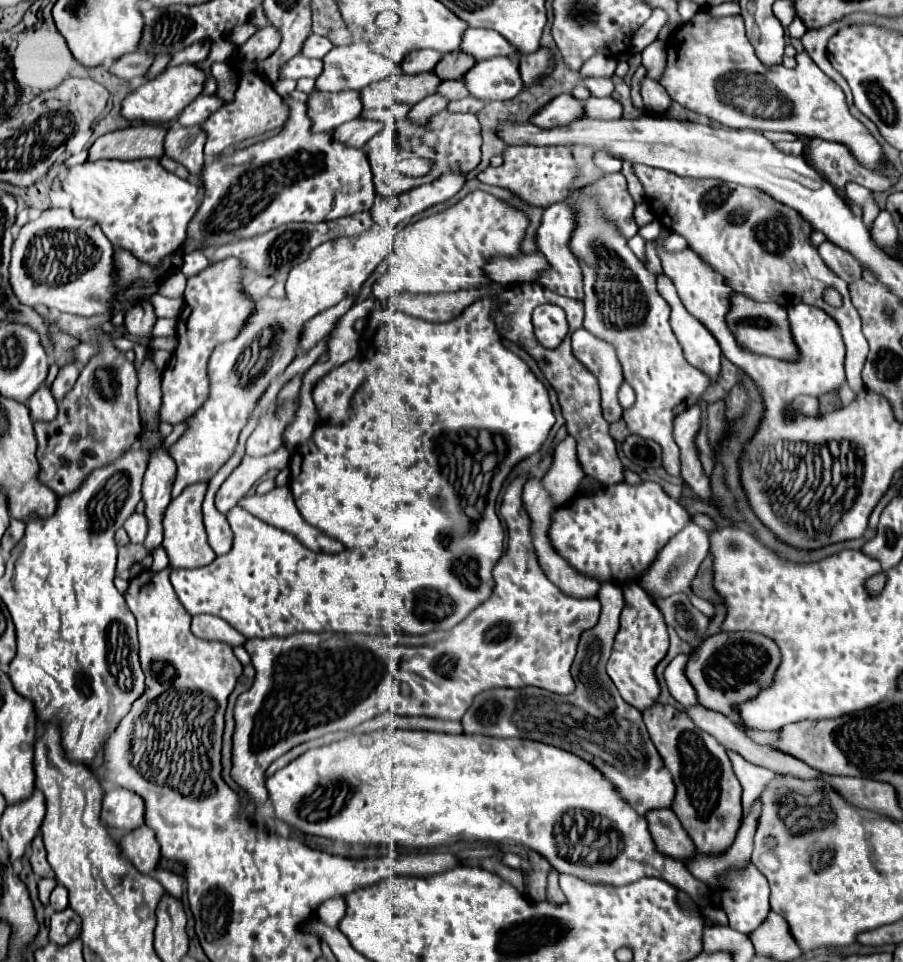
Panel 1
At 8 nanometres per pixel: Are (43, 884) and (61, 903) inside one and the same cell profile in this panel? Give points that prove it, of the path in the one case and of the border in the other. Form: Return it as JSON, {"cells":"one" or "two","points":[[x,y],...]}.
{"cells":"two","points":[[49,909],[49,896],[51,895],[51,890],[54,890],[54,887],[57,884]]}

